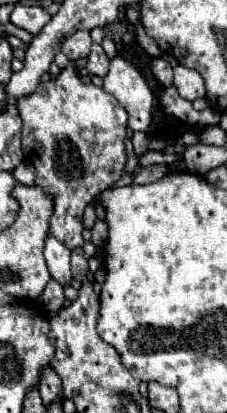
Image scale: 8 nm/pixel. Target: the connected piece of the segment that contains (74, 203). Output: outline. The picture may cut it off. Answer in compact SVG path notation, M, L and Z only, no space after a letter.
M72 60L56 78L40 84L34 94L18 98L16 106L22 118L22 152L36 168L34 186L42 188L54 202L50 232L66 248L78 248L84 244L84 208L124 174L126 110L112 94L84 84Z

